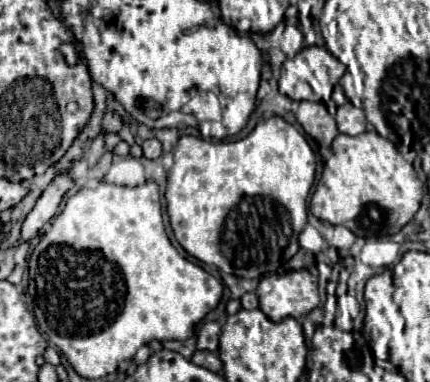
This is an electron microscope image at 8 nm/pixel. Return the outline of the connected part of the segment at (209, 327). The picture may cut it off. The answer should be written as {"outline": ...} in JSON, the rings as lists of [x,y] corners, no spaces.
{"outline":[[[207,321],[199,331],[197,349],[207,349],[215,353],[219,347],[219,331],[221,331],[221,325],[217,321]]]}

